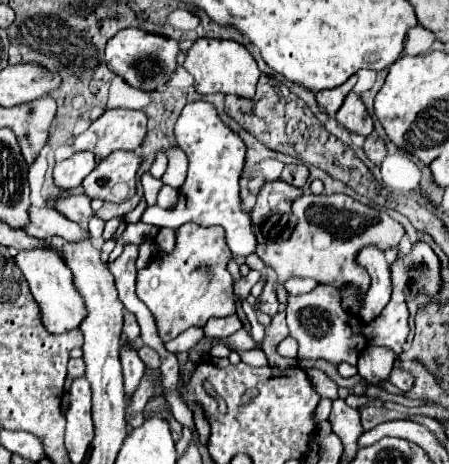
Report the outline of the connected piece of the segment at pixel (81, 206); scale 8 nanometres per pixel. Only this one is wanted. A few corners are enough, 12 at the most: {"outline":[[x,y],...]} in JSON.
{"outline":[[49,198],[47,206],[63,212],[67,220],[91,218],[91,198]]}

